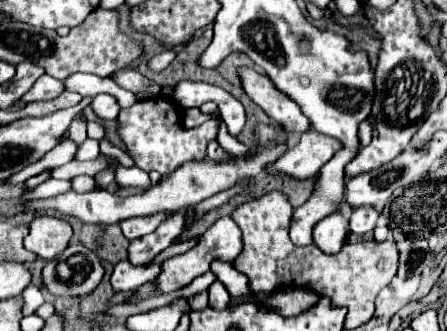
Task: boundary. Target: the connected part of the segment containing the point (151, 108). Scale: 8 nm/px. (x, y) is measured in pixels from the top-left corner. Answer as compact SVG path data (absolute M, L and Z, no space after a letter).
M168 98L138 100L134 106L122 108L118 116L118 136L124 142L126 154L134 160L134 166L146 172L156 170L160 176L170 174L184 162L204 160L206 146L210 140L216 140L218 128L220 120L216 118L206 120L198 128L184 128L178 104L170 102Z

